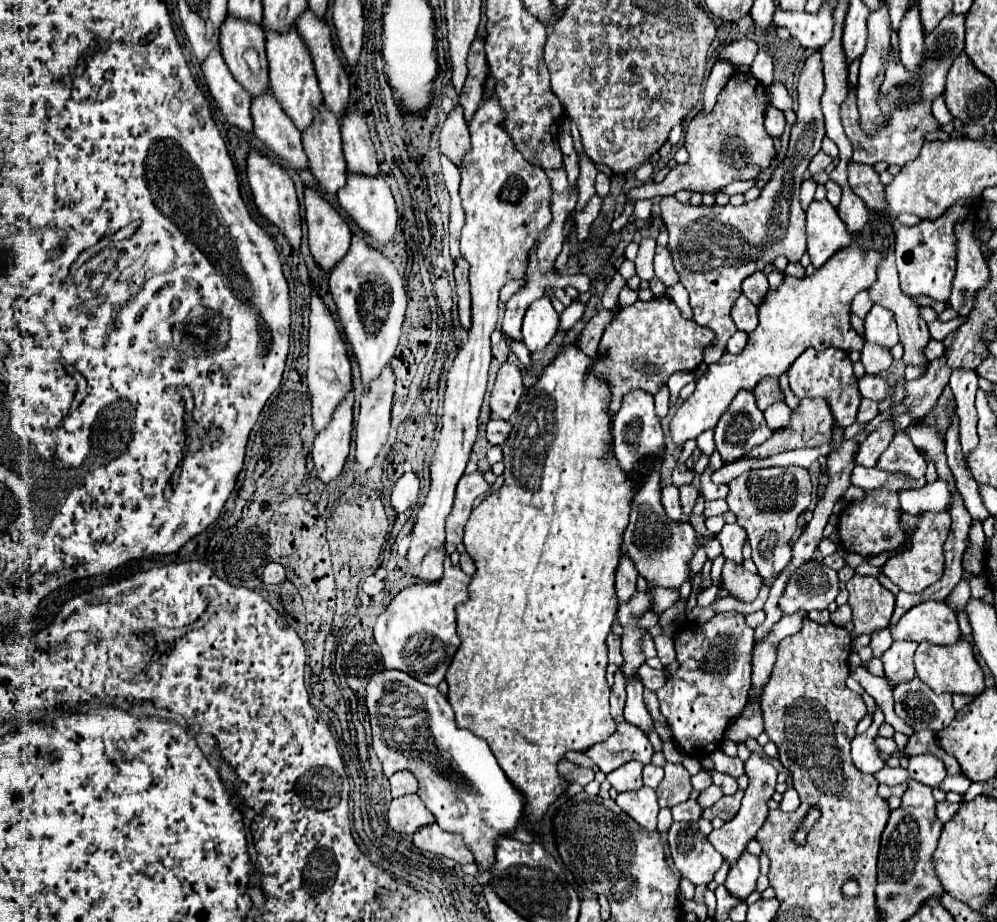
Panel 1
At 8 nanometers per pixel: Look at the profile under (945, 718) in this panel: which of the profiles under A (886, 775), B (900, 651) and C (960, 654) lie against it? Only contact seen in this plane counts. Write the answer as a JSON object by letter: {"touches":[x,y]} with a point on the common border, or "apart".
{"A":"apart","B":{"touches":[906,680]},"C":{"touches":[931,687]}}

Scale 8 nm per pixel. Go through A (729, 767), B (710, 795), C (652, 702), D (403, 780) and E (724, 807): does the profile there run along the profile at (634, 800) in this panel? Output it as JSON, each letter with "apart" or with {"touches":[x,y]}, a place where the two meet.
{"A":"apart","B":"apart","C":"apart","D":"apart","E":"apart"}

